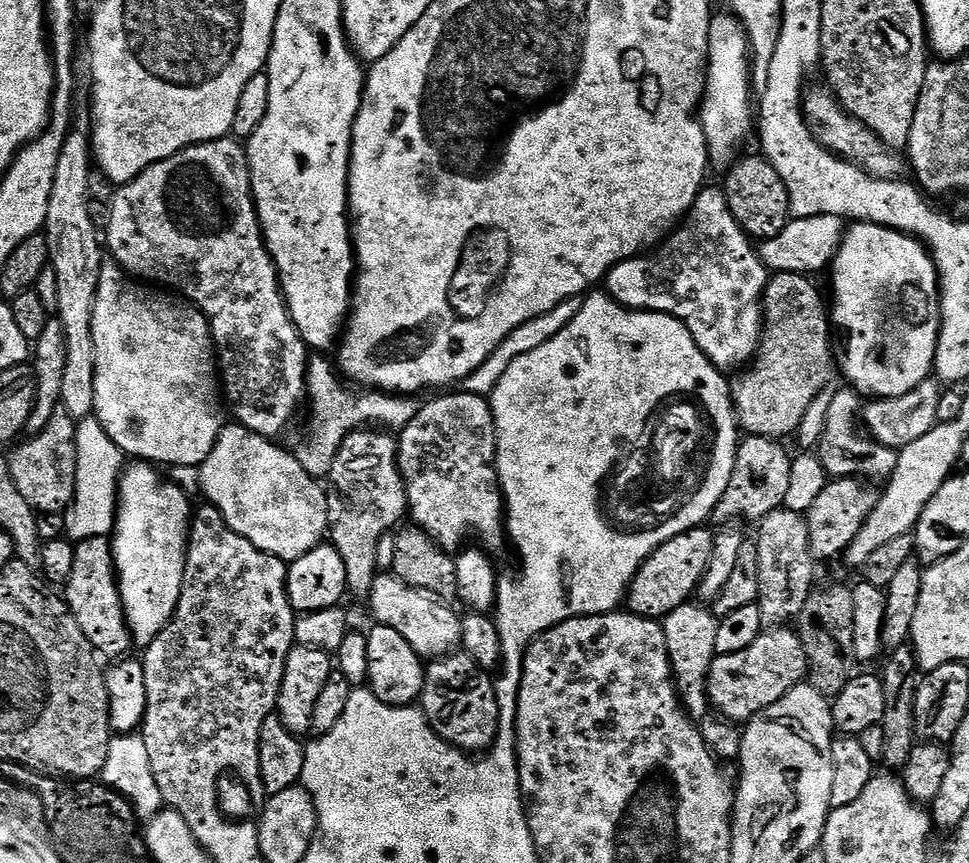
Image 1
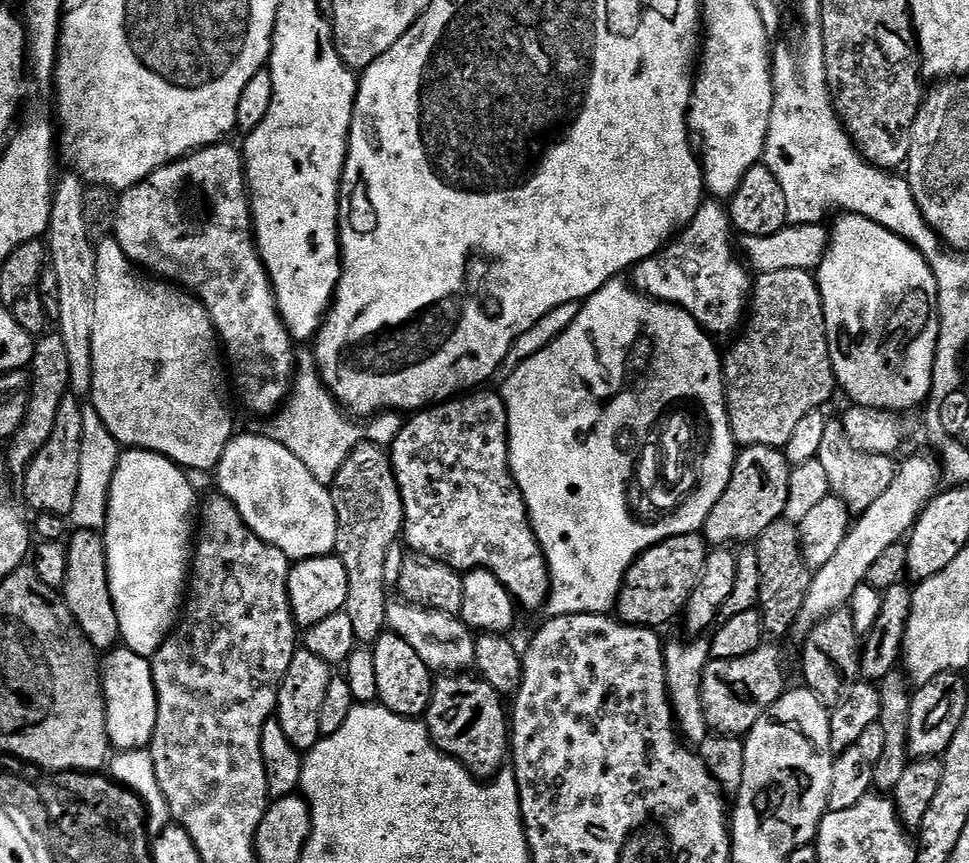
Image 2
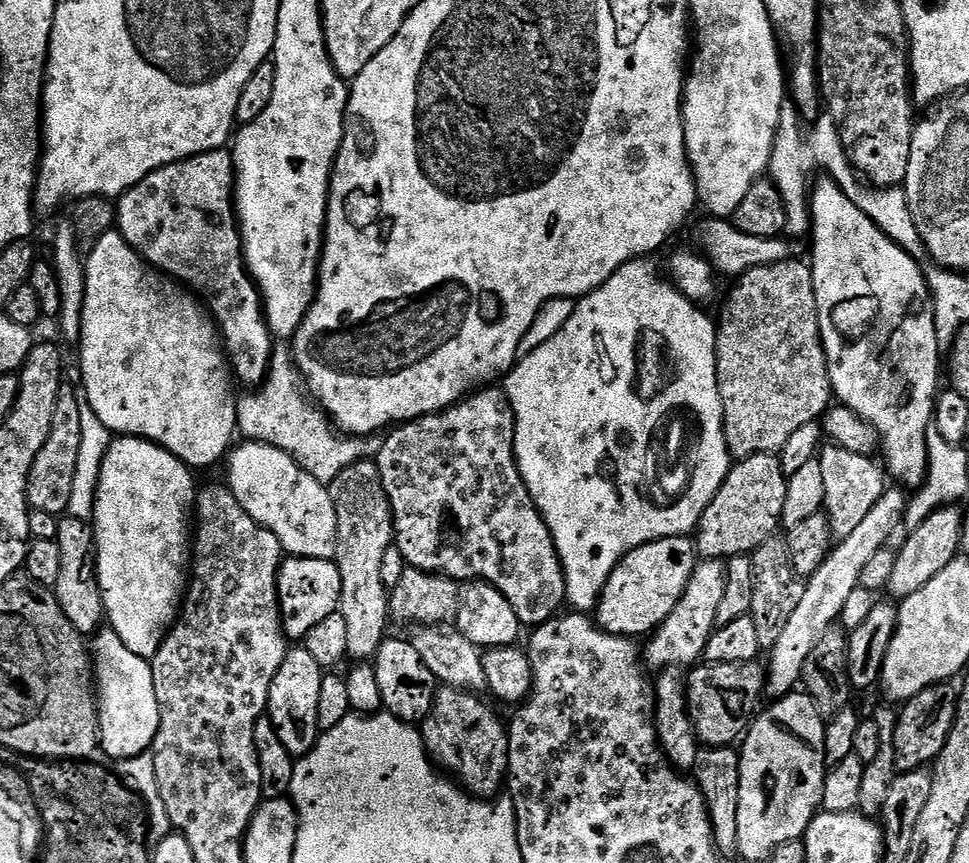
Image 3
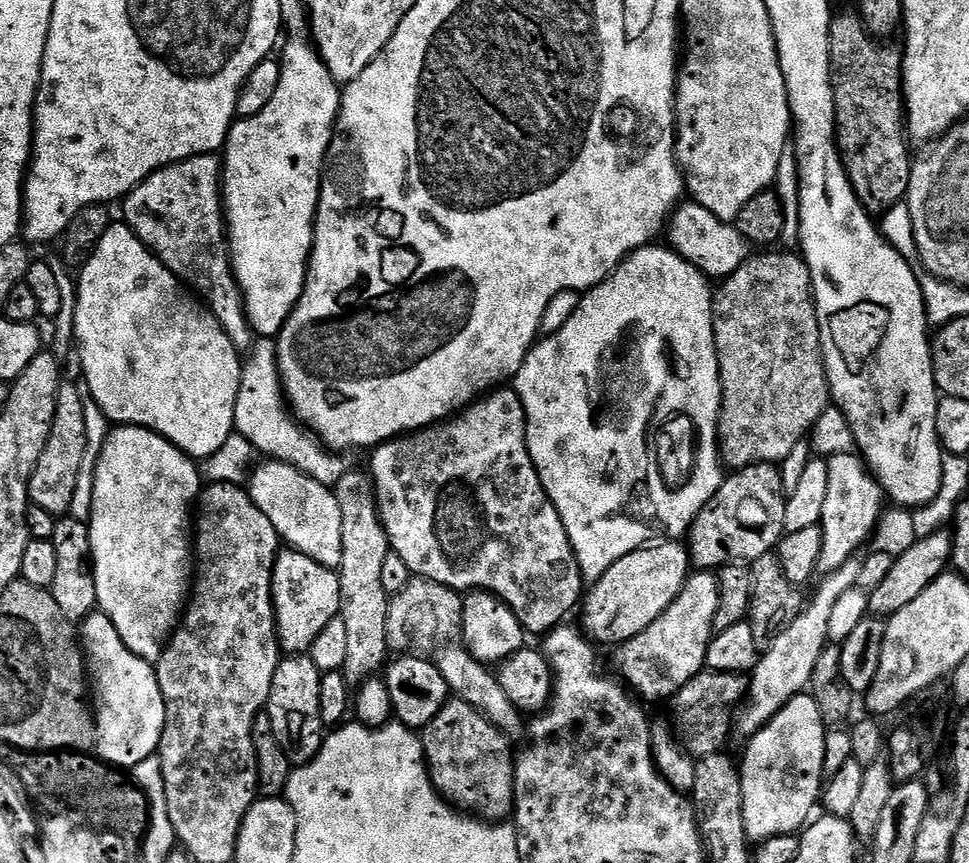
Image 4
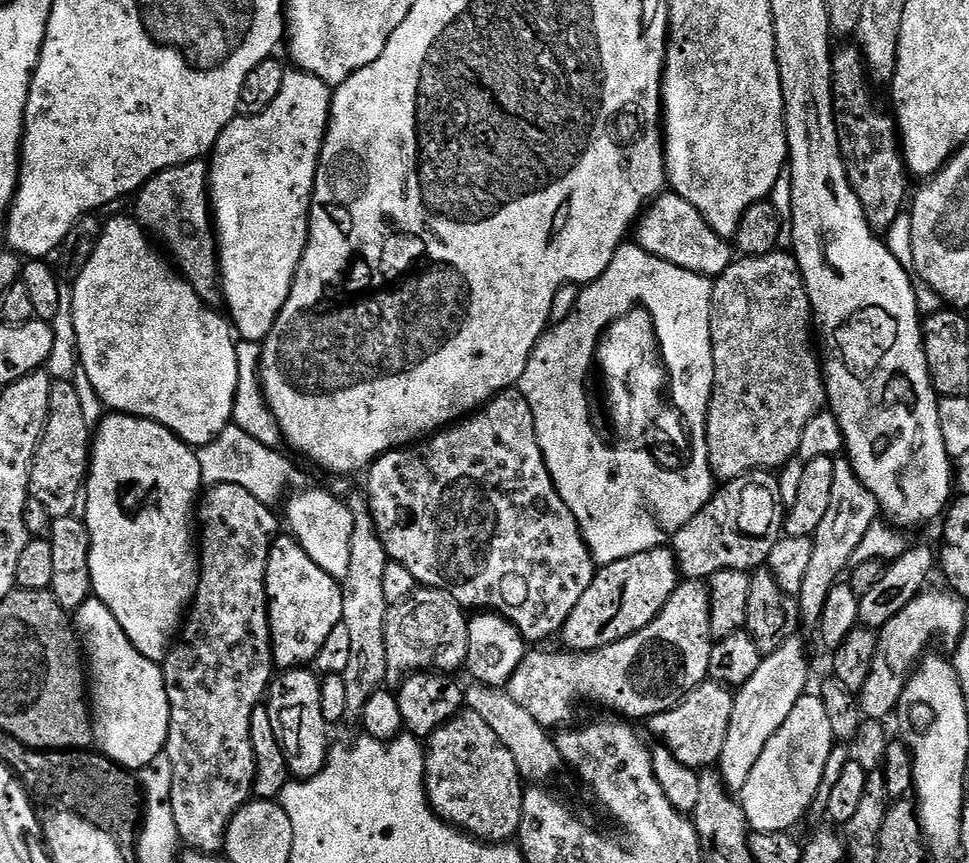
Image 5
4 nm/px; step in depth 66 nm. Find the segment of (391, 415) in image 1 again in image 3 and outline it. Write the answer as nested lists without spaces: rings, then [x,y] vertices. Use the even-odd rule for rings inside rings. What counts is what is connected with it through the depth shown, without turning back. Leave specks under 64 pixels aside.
[[[284,342],[277,343],[272,350],[272,361],[268,367],[268,376],[263,384],[259,385],[258,390],[252,392],[249,396],[241,395],[236,401],[236,427],[239,435],[245,441],[253,444],[269,444],[294,458],[310,478],[317,480],[319,484],[330,485],[346,466],[354,466],[356,462],[363,460],[375,460],[376,455],[382,450],[384,445],[384,436],[373,434],[371,436],[350,436],[337,430],[328,416],[321,410],[320,405],[308,395],[308,389],[305,388],[300,373],[296,370],[296,365],[292,359],[292,353],[289,345]]]

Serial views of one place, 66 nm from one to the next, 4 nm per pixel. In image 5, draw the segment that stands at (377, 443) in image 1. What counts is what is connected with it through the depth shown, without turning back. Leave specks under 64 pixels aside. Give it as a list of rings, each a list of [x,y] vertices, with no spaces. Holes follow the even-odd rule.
[[[363,495],[350,500],[354,509],[352,518],[354,532],[350,538],[350,570],[343,585],[344,619],[342,626],[348,631],[350,658],[342,669],[340,682],[346,686],[346,709],[342,722],[356,725],[364,715],[366,702],[380,690],[381,684],[389,675],[384,638],[384,619],[390,607],[383,594],[383,574],[389,564],[388,551],[376,535],[372,514]]]

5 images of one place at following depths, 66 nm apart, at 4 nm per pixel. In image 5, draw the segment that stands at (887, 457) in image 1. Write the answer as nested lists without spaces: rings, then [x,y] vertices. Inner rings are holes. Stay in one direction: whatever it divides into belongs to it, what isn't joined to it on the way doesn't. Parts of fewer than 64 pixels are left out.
[[[840,458],[833,466],[833,486],[830,489],[829,509],[819,522],[812,545],[814,554],[810,557],[810,566],[802,581],[802,590],[798,597],[798,612],[801,612],[812,626],[819,625],[823,606],[832,586],[849,571],[850,556],[866,535],[870,524],[878,519],[876,498],[866,490],[852,470],[847,459]]]

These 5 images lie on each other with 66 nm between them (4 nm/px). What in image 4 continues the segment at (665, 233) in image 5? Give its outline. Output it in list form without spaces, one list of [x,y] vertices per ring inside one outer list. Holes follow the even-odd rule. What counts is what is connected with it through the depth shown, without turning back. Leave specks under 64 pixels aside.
[[[684,202],[672,213],[666,225],[667,243],[686,263],[694,265],[709,278],[727,278],[750,258],[750,245],[742,234],[738,234],[735,223],[719,220],[706,206],[695,202]]]

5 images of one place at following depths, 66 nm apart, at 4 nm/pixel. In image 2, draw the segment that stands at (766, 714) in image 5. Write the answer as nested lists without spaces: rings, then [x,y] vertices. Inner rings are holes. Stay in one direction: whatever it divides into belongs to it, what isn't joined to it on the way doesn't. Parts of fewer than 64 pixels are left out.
[[[912,456],[896,470],[894,482],[870,510],[859,513],[849,527],[842,546],[834,553],[834,558],[826,566],[815,569],[806,602],[802,602],[800,616],[796,619],[795,631],[806,634],[824,616],[829,616],[851,601],[857,587],[865,583],[870,566],[878,561],[886,550],[901,543],[911,533],[922,510],[931,502],[941,487],[941,466],[931,456]]]

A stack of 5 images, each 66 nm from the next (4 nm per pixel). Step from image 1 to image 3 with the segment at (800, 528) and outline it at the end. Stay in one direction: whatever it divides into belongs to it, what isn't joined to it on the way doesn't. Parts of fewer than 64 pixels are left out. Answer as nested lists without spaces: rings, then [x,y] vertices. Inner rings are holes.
[[[779,535],[771,536],[766,542],[762,542],[762,546],[758,546],[755,552],[751,553],[751,558],[756,578],[750,615],[754,628],[758,630],[758,646],[762,650],[771,650],[778,644],[782,630],[786,630],[786,622],[790,622],[798,602],[802,602],[805,581],[793,570],[787,539]]]

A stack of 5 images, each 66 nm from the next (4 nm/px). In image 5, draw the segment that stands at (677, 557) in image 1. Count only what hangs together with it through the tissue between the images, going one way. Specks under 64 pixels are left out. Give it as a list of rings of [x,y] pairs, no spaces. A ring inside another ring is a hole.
[[[668,546],[651,548],[642,554],[603,565],[564,622],[562,635],[568,647],[565,649],[572,654],[596,652],[642,630],[654,622],[681,580],[676,567],[676,553]]]

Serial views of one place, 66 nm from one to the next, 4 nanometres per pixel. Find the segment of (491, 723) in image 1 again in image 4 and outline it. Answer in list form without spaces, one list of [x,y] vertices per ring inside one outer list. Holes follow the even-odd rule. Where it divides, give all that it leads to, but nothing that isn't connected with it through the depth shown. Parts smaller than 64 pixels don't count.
[[[452,698],[448,703],[442,706],[442,710],[438,710],[438,714],[434,718],[434,722],[430,722],[422,729],[422,743],[424,745],[424,758],[428,765],[428,776],[432,780],[432,784],[436,791],[440,793],[443,799],[447,800],[453,808],[465,813],[475,814],[477,817],[483,818],[489,822],[504,822],[513,815],[514,805],[516,802],[516,765],[514,763],[514,748],[511,748],[509,737],[499,732],[491,722],[478,710],[474,710],[474,706],[470,706],[466,702]]]

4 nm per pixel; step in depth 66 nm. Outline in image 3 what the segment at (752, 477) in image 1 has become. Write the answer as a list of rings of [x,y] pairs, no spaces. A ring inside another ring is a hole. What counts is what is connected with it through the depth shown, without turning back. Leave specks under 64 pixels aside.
[[[763,452],[747,456],[733,463],[724,485],[706,506],[700,523],[694,529],[697,553],[705,560],[723,560],[734,556],[747,556],[755,552],[762,542],[777,535],[786,506],[789,477],[784,475],[779,455]]]

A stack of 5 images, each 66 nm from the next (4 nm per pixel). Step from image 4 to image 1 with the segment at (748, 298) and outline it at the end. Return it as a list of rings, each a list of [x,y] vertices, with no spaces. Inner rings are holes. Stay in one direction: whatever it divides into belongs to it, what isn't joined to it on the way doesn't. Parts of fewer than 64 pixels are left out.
[[[778,272],[769,279],[764,291],[764,335],[760,349],[751,365],[730,384],[736,419],[749,436],[765,436],[771,440],[791,437],[806,410],[810,410],[810,402],[833,379],[834,329],[830,312],[825,297],[823,300],[808,280],[811,279],[807,275]]]

